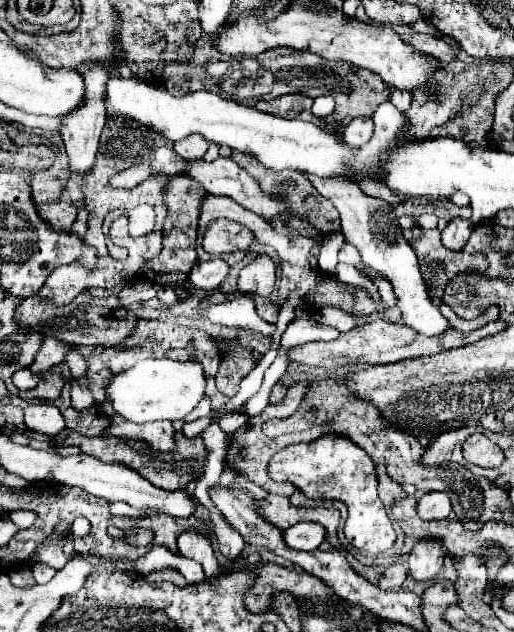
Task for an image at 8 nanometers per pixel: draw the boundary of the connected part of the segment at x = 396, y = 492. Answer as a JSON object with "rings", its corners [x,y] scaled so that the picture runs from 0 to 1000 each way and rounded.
{"rings":[[[735,736],[732,745],[735,745],[735,767],[739,767],[735,780],[739,780],[739,790],[751,796],[751,802],[763,802],[767,793],[778,793],[778,790],[790,786],[786,774],[759,758],[759,752],[751,748],[747,736]]]}

